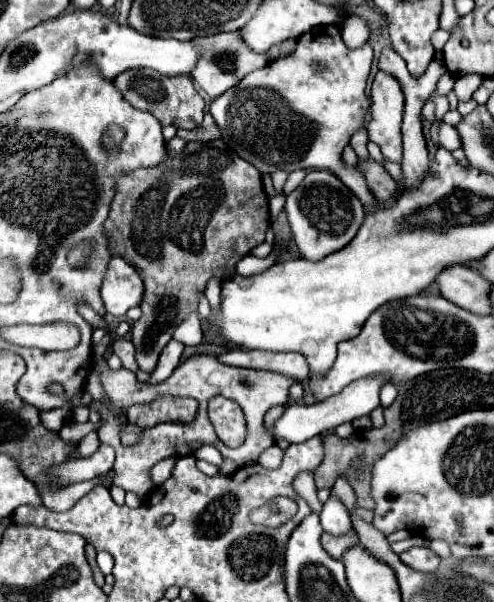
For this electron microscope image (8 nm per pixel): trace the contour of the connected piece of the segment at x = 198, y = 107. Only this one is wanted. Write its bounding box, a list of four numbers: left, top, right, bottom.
[113,68,205,128]

